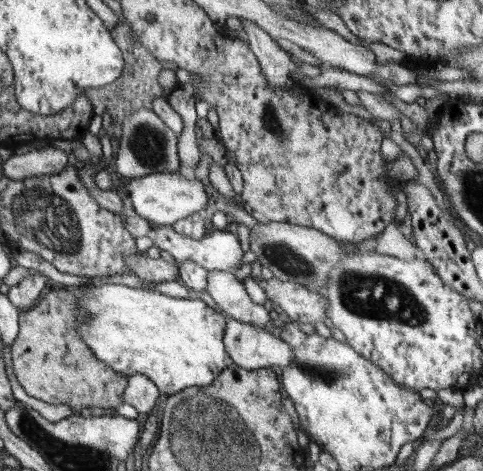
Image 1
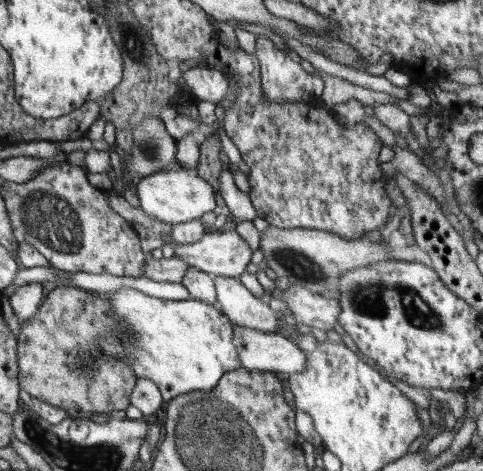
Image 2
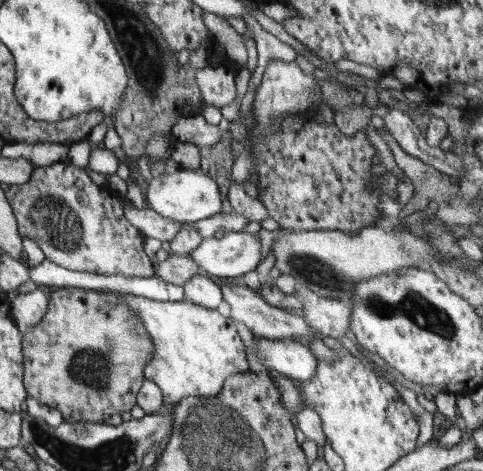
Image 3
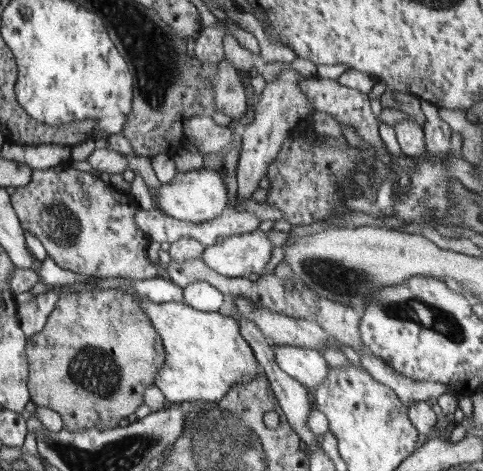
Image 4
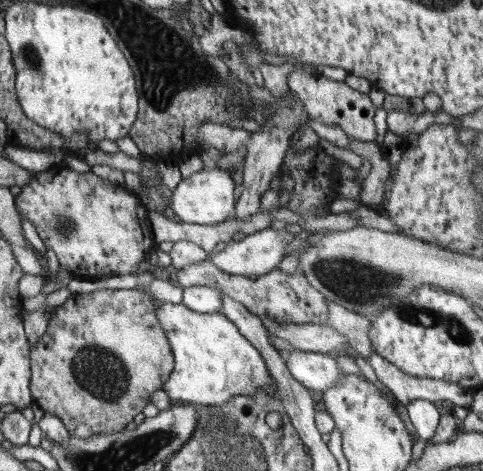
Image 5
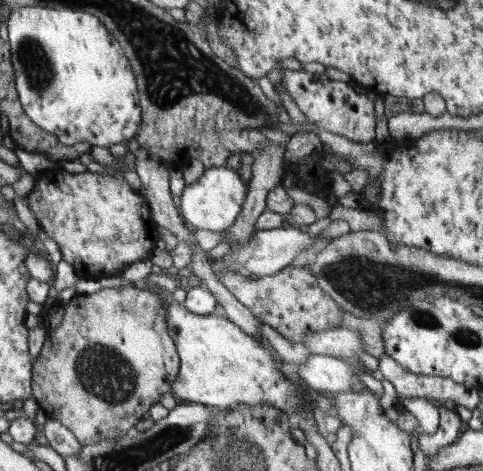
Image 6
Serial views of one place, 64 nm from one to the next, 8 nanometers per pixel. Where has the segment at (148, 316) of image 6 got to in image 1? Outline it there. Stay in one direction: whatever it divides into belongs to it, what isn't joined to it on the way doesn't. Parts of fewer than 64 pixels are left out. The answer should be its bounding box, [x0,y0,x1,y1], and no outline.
[11,288,127,416]

